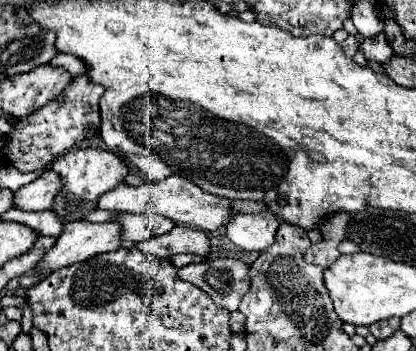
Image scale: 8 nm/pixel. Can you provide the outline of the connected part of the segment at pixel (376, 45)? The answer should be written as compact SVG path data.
M380 32L376 38L364 40L362 52L370 62L378 62L378 64L386 64L394 56L392 46L388 42L388 36L384 32Z

